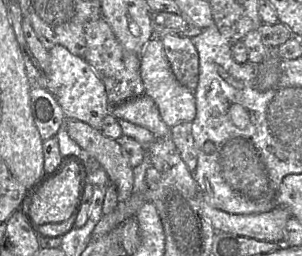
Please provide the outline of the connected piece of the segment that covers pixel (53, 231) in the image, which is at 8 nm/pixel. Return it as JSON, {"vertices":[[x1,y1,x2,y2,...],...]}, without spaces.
{"vertices":[[68,162,34,195,26,215,39,235,63,236,74,227,78,186,78,166]]}

